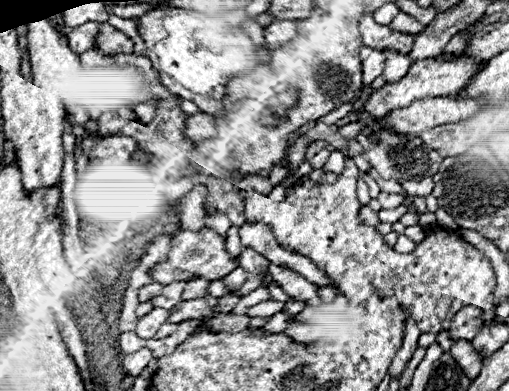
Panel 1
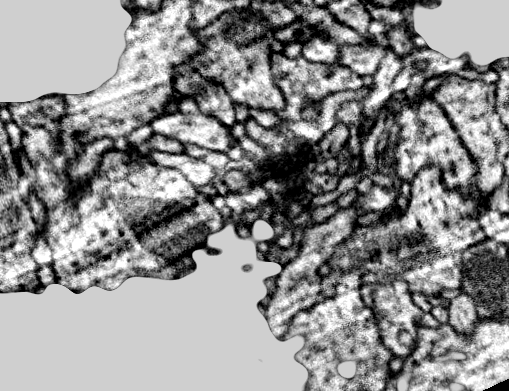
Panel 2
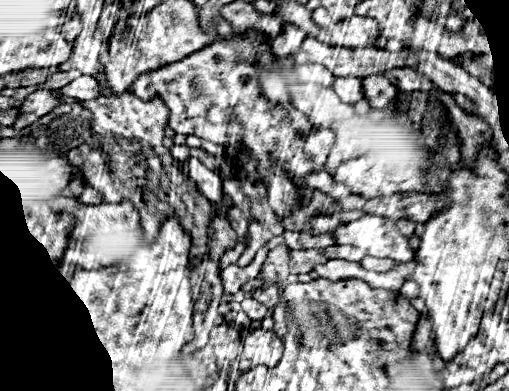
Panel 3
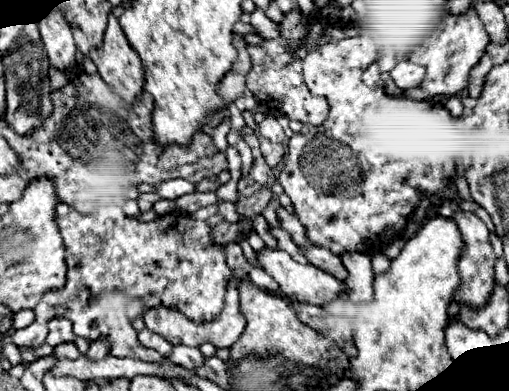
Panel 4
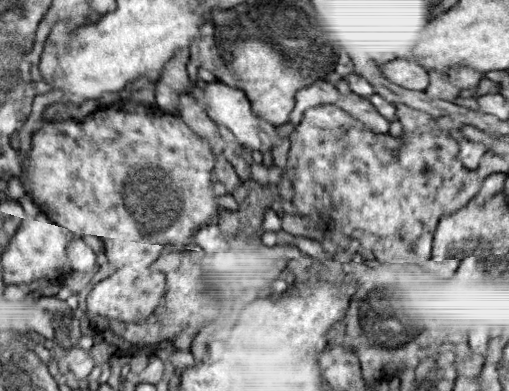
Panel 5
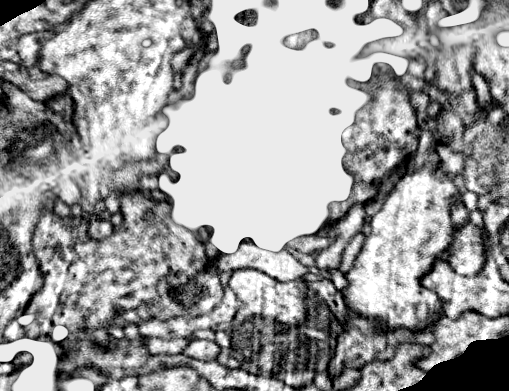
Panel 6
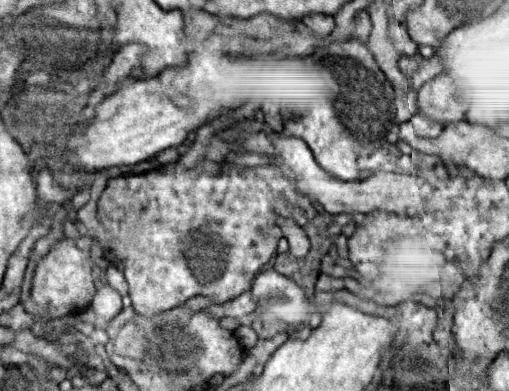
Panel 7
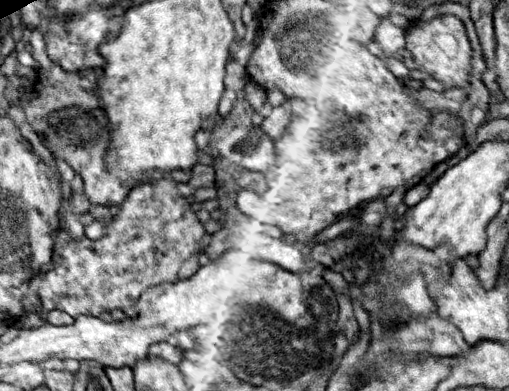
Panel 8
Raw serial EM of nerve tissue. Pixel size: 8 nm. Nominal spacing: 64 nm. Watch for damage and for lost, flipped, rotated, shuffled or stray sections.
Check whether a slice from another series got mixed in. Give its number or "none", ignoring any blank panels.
1

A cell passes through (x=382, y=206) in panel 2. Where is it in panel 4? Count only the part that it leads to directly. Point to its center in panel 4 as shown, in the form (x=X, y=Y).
(x=173, y=188)

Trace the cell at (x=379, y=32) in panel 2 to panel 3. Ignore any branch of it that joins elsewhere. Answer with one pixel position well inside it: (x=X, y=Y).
(x=322, y=19)

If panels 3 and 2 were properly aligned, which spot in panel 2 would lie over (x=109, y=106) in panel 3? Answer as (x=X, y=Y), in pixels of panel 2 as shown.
(x=469, y=228)

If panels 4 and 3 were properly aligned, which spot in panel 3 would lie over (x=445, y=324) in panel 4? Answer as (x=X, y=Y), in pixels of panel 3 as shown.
(x=498, y=296)

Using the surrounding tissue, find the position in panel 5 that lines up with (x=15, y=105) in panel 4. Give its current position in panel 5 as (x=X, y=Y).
(x=449, y=367)

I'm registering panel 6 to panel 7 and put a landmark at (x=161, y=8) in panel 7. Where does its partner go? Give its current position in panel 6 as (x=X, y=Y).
(x=470, y=311)

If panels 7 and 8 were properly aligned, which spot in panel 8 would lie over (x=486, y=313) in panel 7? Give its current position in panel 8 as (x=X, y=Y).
(x=22, y=200)

